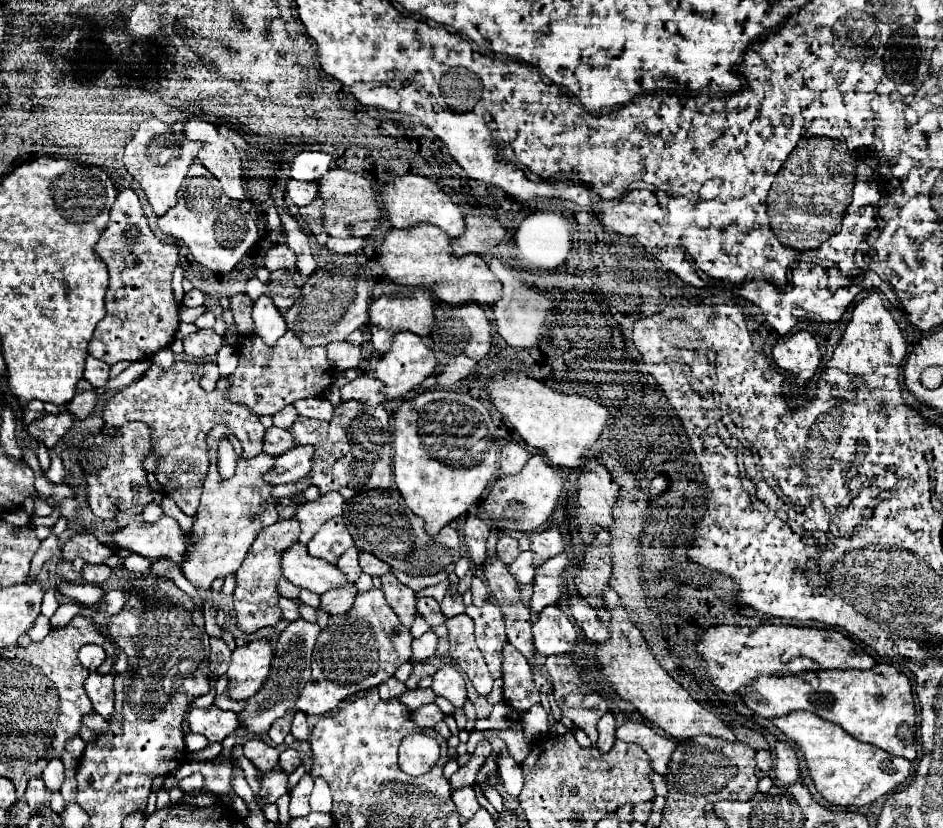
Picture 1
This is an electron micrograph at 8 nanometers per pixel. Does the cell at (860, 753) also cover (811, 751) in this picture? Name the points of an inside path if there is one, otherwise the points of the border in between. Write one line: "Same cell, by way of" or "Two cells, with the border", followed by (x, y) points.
Same cell, by way of (836, 751)

